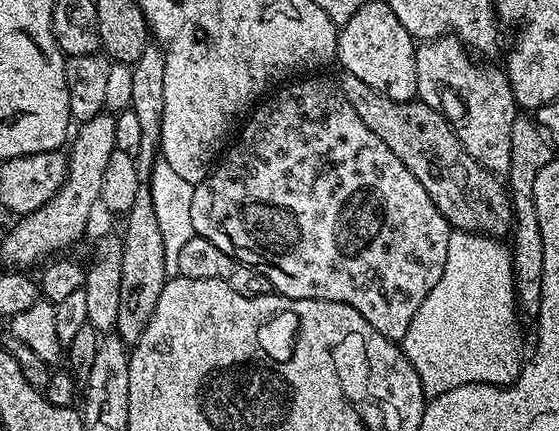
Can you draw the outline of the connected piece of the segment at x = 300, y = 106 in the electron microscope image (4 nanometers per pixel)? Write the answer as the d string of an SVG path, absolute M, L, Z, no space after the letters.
M309 75L278 88L248 114L247 120L249 122L245 126L240 126L241 138L228 146L224 156L212 166L209 176L193 186L191 227L194 234L203 239L211 239L211 243L215 243L219 251L227 251L227 255L258 269L282 297L290 297L296 301L323 299L347 303L355 307L355 311L359 311L359 315L363 315L363 319L367 319L367 323L371 323L371 327L375 327L379 335L400 343L407 335L407 327L411 327L411 319L415 319L415 311L419 311L419 306L423 304L423 299L427 299L431 287L439 283L443 267L447 267L447 243L451 226L447 219L443 219L439 207L431 203L431 195L423 191L423 183L419 183L419 179L415 179L415 175L411 175L411 171L403 167L401 160L395 156L395 151L391 151L391 147L387 147L387 143L383 143L379 135L374 135L363 124L363 119L359 119L359 115L355 115L351 103L347 103L340 88L334 82L332 85L329 81L320 81L317 75Z

